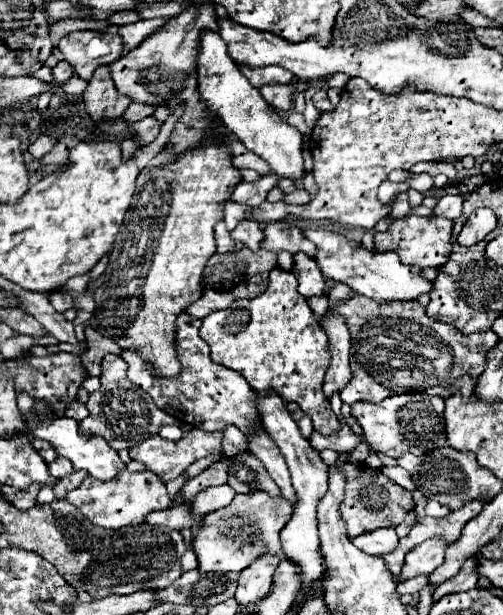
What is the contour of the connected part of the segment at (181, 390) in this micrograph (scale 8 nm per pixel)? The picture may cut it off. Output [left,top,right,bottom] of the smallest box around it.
[120,313,258,433]

